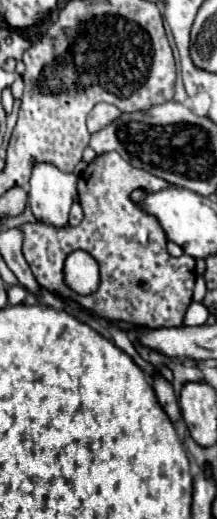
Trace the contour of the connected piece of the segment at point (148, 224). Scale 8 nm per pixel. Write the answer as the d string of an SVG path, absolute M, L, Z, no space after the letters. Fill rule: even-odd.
M105 152L95 158L79 176L79 204L85 214L79 226L55 228L41 220L19 226L23 232L23 254L37 284L49 292L55 290L65 298L73 298L83 308L111 322L131 322L145 328L183 326L183 316L193 302L195 258L185 254L173 258L165 248L167 236L161 224L129 198L135 188L159 190L165 186L165 180L137 170L117 152ZM71 250L85 250L99 262L101 284L95 294L79 296L63 282L63 262Z

